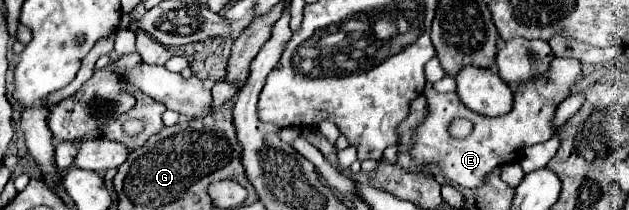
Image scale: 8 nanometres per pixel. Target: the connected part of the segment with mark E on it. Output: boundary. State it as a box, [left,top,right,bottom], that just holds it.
[409,58,581,188]

